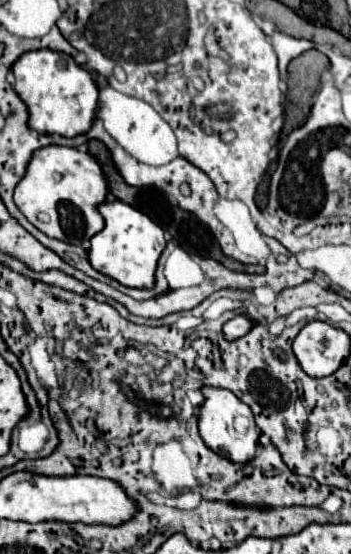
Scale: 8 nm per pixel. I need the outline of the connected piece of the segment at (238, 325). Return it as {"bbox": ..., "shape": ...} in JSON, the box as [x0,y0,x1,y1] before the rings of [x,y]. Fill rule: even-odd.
{"bbox":[223,315,259,341],"shape":[[[237,315],[223,325],[223,333],[229,341],[233,341],[233,339],[239,339],[245,333],[249,333],[255,323],[259,323],[259,319],[249,319],[247,315]]]}

